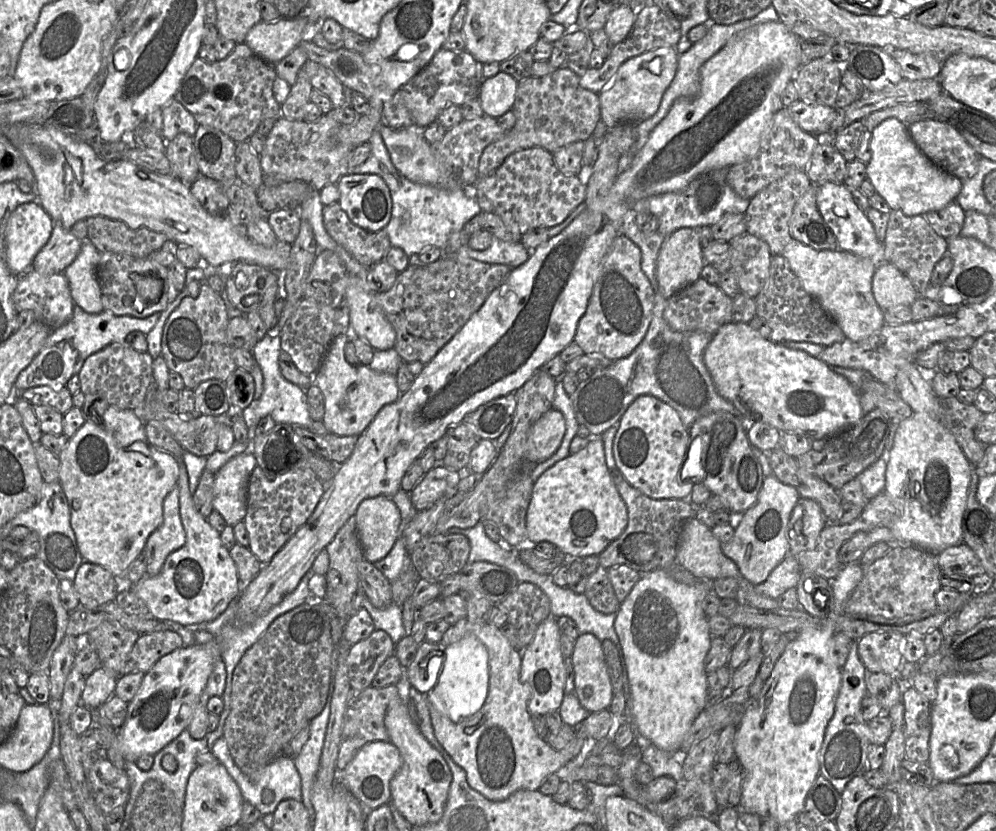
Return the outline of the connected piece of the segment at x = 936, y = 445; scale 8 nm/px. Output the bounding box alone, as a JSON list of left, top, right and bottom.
[884,362,974,554]

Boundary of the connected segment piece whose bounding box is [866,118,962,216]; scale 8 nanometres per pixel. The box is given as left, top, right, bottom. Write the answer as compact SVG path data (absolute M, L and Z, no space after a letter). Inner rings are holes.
M888 118L871 131L872 157L866 165L866 179L872 182L892 210L915 216L941 210L955 201L962 180L932 163L910 137L908 126L895 118Z

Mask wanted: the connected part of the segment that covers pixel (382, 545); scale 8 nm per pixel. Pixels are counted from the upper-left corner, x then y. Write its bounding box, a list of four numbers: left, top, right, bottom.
[354,497,402,563]

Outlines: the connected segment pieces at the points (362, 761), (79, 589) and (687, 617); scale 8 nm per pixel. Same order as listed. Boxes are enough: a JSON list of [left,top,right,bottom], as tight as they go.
[[342,741,403,810],[73,562,117,609],[614,569,712,753]]

